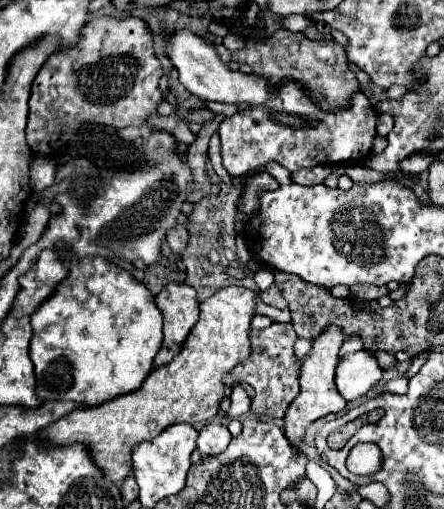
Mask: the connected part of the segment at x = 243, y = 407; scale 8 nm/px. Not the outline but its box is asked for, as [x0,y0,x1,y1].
[226,385,250,419]

